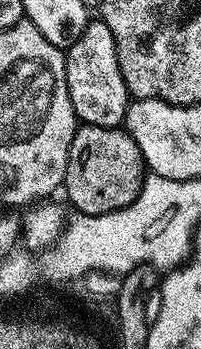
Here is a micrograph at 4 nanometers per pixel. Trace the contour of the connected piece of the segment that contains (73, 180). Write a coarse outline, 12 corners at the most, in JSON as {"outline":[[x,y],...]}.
{"outline":[[129,131],[69,140],[65,190],[86,214],[132,205],[148,174]]}

